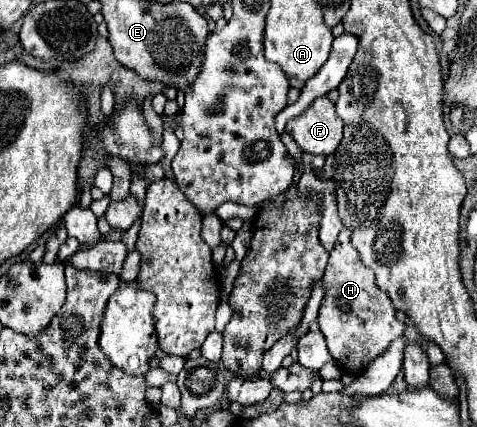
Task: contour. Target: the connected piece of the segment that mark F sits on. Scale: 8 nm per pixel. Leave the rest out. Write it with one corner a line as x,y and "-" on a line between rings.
319,97
301,117
287,123
285,131
295,139
301,151
313,155
331,155
343,137
343,121
335,113
329,97

